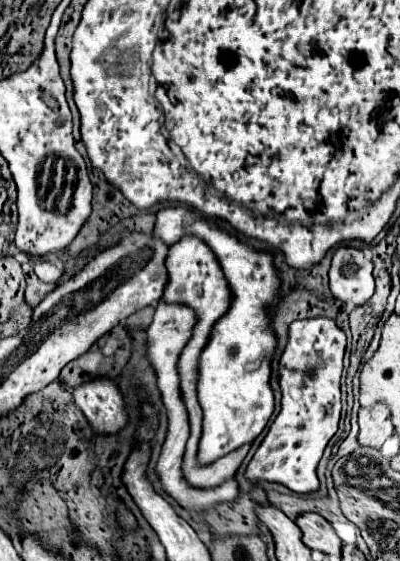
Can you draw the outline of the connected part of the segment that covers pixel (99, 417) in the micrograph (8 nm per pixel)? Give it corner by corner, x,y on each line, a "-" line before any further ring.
102,378
74,388
76,406
86,414
92,428
102,434
114,434
126,426
122,394
114,380

